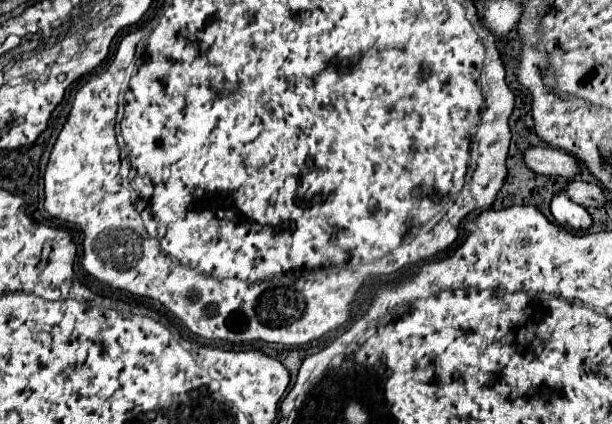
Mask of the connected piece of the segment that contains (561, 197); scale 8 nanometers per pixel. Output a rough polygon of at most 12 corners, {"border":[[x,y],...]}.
{"border":[[555,193],[551,213],[559,225],[585,231],[593,223],[587,209]]}

